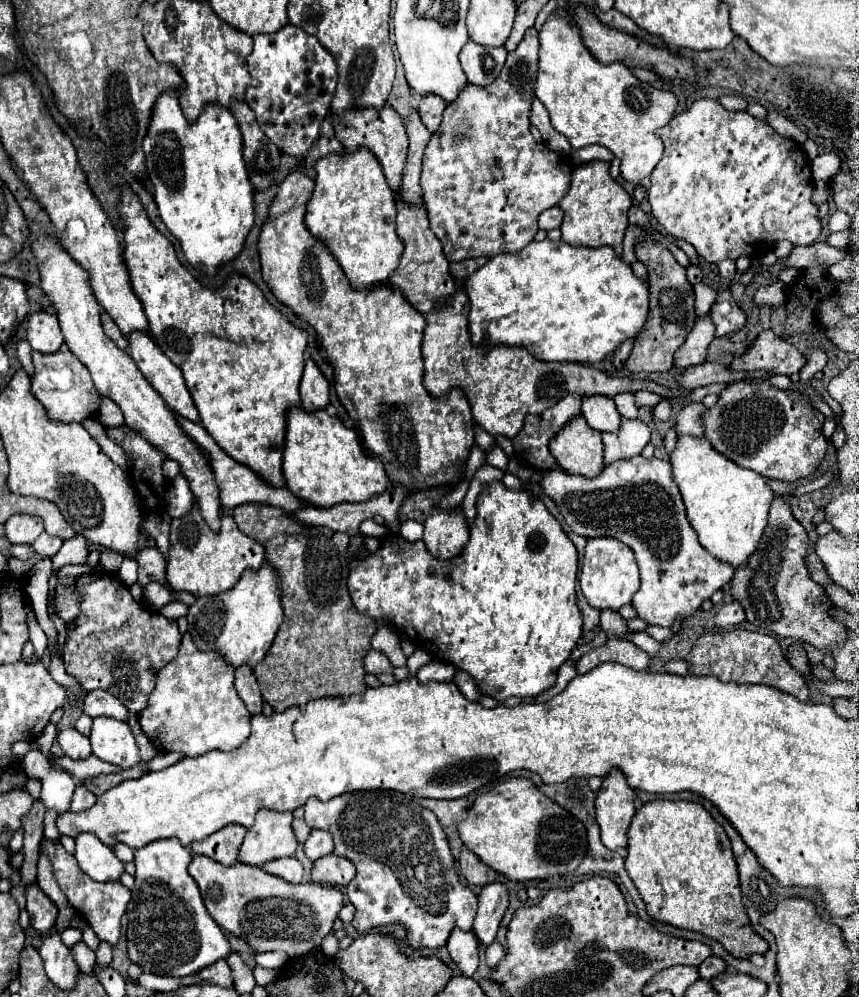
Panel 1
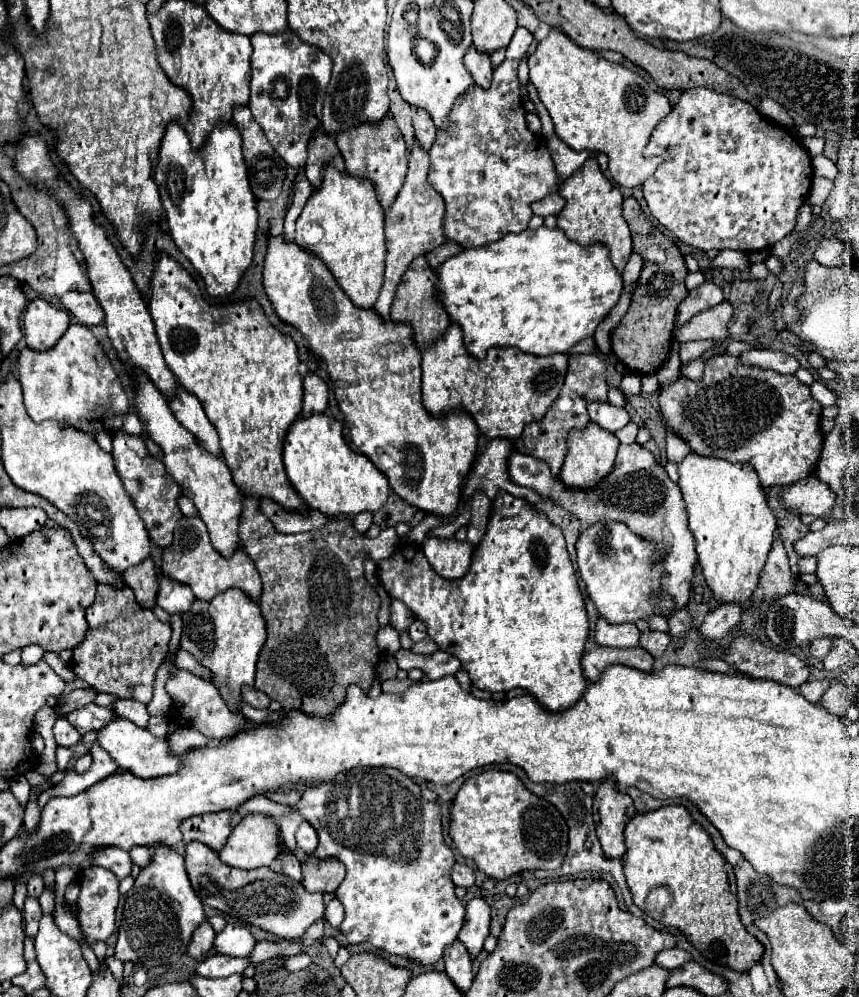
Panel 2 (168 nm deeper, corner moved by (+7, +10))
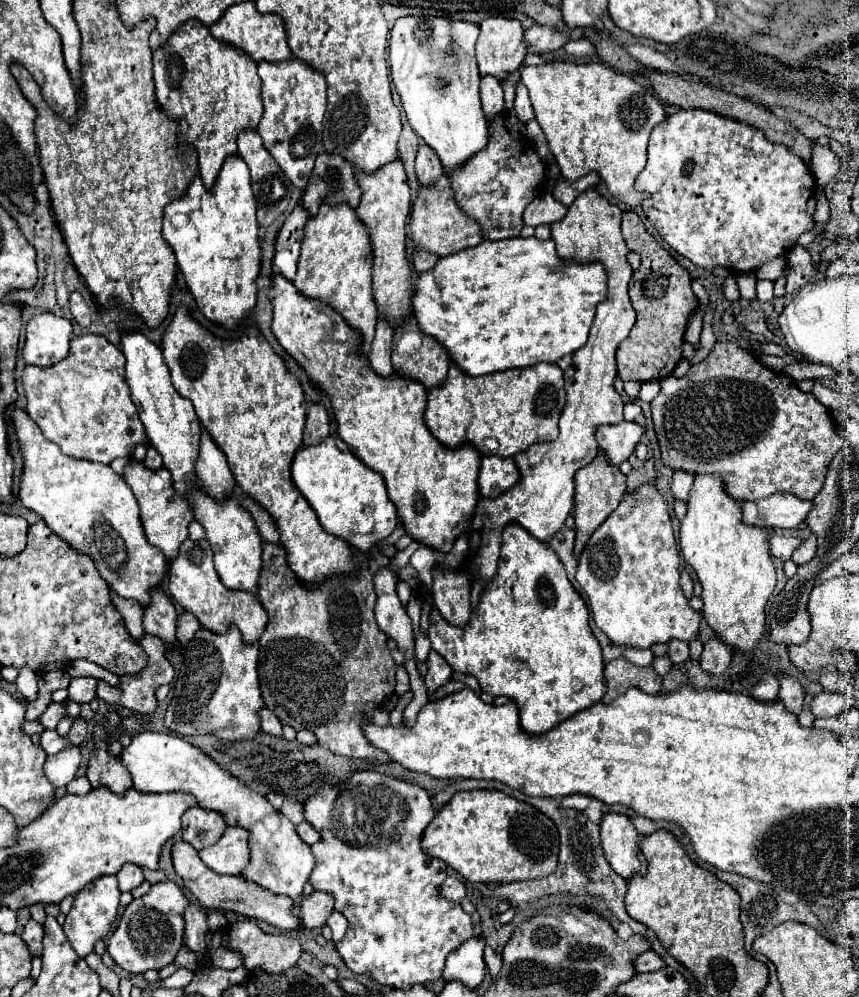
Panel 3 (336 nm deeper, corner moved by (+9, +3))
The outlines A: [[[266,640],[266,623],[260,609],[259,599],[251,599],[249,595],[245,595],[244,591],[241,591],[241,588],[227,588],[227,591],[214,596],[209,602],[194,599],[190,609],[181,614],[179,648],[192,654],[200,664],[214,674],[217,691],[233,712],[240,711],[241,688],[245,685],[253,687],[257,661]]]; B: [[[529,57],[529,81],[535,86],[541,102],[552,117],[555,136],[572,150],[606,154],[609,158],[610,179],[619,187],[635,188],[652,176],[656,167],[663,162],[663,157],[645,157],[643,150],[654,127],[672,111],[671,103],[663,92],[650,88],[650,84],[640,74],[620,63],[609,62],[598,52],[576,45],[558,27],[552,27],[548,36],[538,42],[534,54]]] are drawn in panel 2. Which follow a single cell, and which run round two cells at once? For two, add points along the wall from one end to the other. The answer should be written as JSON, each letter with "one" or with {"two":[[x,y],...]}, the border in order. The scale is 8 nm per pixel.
{"A":"one","B":"one"}

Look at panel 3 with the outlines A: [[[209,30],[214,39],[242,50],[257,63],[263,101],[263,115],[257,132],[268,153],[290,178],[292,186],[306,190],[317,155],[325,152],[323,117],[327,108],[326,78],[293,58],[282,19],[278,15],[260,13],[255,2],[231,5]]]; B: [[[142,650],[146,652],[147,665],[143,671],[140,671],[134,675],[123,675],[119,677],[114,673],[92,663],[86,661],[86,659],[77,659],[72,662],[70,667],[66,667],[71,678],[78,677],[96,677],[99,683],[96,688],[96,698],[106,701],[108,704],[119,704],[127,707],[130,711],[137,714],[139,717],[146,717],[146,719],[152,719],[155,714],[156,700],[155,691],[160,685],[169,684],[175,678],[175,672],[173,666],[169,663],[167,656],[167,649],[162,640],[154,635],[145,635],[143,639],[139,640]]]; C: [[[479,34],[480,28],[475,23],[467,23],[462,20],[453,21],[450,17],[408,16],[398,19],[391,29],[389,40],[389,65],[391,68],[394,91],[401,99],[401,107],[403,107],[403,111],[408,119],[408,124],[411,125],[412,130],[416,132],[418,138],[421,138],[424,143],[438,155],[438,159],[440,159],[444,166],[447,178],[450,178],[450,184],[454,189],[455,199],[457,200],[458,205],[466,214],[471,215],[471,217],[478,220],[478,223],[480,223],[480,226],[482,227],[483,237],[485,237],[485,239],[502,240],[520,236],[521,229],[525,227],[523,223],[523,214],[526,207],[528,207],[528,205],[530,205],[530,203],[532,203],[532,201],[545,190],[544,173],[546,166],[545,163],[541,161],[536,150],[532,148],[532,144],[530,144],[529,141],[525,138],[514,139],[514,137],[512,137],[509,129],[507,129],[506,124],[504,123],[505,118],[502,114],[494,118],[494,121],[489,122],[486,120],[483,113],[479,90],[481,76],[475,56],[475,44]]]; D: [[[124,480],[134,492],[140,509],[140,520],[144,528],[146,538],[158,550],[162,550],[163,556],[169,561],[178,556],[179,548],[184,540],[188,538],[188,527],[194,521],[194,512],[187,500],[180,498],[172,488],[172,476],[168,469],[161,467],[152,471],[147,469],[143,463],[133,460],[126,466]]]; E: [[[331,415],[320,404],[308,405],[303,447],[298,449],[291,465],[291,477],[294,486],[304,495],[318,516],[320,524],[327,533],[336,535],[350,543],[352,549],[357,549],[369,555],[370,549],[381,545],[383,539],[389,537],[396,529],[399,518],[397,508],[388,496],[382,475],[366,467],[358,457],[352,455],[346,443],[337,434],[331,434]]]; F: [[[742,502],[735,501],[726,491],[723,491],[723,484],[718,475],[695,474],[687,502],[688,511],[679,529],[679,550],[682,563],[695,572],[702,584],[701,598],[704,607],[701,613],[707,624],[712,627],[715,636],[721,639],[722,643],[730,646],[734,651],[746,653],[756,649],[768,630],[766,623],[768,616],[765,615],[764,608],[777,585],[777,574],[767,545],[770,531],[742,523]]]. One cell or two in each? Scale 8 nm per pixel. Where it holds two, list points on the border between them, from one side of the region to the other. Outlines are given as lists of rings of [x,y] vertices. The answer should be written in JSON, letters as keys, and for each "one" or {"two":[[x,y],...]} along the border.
{"A":{"two":[[293,58],[280,62],[264,60],[257,64]]},"B":{"two":[[121,678],[117,686],[103,679],[99,680]]},"C":{"two":[[489,122],[489,139],[484,148],[476,152],[460,166],[446,173]]},"D":"one","E":{"two":[[330,434],[319,442],[303,446]]},"F":"one"}

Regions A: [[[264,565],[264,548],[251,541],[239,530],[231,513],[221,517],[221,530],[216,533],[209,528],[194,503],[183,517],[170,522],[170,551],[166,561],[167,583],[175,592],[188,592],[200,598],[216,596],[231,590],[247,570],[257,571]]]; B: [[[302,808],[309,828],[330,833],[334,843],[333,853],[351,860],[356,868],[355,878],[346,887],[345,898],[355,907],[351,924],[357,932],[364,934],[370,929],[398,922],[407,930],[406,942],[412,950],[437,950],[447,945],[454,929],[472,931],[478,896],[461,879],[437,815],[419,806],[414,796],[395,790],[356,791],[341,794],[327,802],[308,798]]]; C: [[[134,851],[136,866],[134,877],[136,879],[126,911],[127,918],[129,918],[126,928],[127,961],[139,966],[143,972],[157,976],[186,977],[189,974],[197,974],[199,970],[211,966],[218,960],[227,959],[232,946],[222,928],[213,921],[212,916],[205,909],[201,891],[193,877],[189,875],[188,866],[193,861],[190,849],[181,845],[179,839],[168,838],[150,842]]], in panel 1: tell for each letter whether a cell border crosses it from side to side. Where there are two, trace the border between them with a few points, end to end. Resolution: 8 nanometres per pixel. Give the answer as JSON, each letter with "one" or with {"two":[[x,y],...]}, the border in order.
{"A":"one","B":"one","C":"one"}

